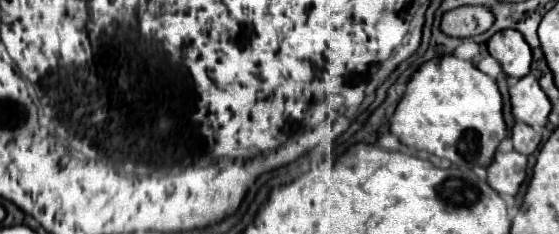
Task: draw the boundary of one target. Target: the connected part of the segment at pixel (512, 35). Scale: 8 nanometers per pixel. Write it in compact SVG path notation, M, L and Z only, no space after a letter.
M504 29L494 33L488 41L488 53L502 65L502 71L508 77L524 77L530 73L532 49L524 37L514 29Z

